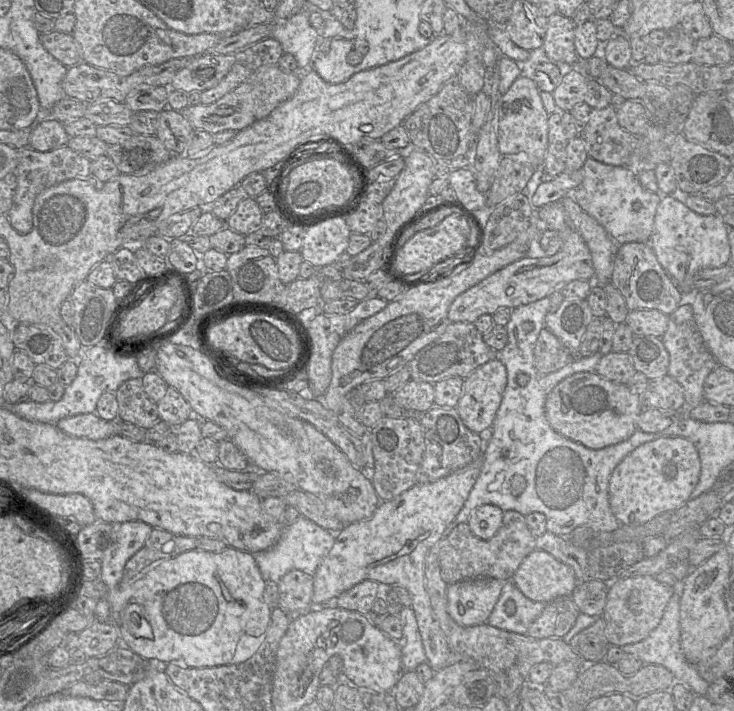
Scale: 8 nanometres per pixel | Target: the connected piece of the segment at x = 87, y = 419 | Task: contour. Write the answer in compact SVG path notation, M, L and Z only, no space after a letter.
M96 413L62 418L55 425L70 436L90 440L101 440L120 435L120 420L104 420Z

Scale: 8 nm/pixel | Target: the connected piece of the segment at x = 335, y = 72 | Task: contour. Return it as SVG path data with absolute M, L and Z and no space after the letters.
M331 39L331 44L330 44L330 51L328 54L324 55L321 54L321 52L318 53L317 59L313 60L313 54L312 54L312 59L309 64L308 69L313 69L314 71L317 72L317 74L327 83L329 84L340 84L345 81L347 81L349 76L354 74L353 69L351 69L351 66L349 65L347 61L347 56L349 52L353 49L353 41L352 40L347 40L347 39Z

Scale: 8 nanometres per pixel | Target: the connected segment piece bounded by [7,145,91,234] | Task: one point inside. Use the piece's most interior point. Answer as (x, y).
(36, 171)

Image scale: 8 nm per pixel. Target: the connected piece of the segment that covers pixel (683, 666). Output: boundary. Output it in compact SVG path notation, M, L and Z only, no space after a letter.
M680 582L676 592L671 597L659 625L644 640L621 646L625 653L633 654L639 657L644 664L657 664L668 669L677 681L687 684L695 695L705 695L710 683L704 680L696 670L696 667L690 664L682 651L681 647L681 629L680 629Z

